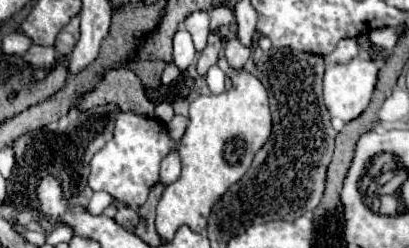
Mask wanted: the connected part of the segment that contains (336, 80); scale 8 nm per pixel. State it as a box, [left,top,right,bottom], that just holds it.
[324,55,378,123]

